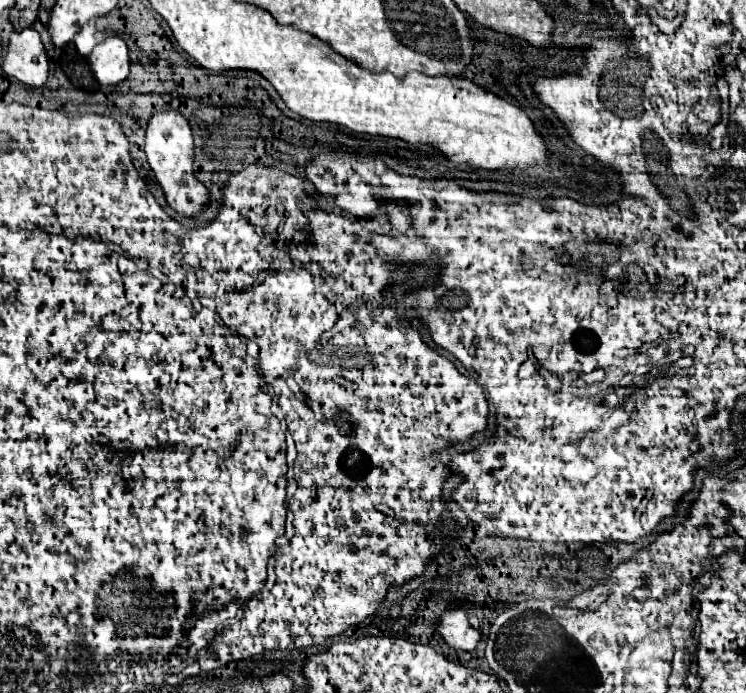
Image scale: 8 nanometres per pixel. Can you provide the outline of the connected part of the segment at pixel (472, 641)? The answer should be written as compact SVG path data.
M451 610L451 612L443 614L441 620L439 620L437 630L445 638L445 642L451 648L457 648L457 650L467 650L469 652L481 640L479 630L475 630L471 626L469 616L465 612L459 612L459 610Z

